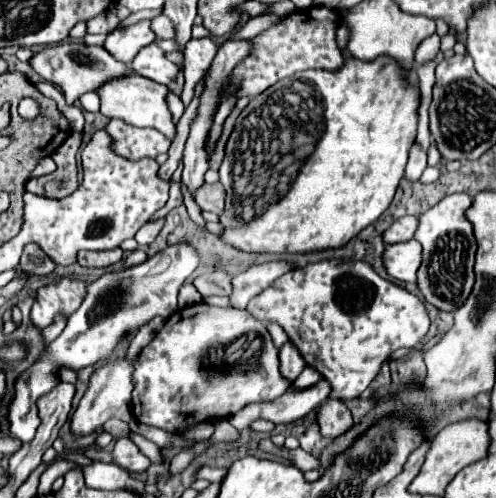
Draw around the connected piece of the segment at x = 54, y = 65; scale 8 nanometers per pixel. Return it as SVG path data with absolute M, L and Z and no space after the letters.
M62 42L58 46L44 46L30 58L28 64L44 80L60 86L68 102L76 102L82 94L96 90L104 82L132 72L130 66L114 60L102 46L84 46L82 42Z

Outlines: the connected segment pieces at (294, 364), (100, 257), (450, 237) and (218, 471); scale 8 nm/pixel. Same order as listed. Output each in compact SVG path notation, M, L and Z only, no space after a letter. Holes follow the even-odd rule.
M290 342L282 344L280 348L280 372L282 376L286 376L290 382L294 382L298 378L298 374L304 370L306 362L302 362L302 356L298 354L298 350L294 350L294 346L290 346Z
M120 248L104 250L104 252L86 252L86 250L78 252L78 264L86 266L86 268L106 268L106 266L112 266L120 260L122 260Z
M452 194L440 200L436 206L426 210L418 218L418 230L414 238L422 244L422 266L418 268L418 290L428 304L434 304L442 312L454 312L474 288L474 254L476 240L472 234L472 226L466 220L464 212L470 208L468 194ZM468 278L468 292L464 292L464 282Z
M202 468L198 472L198 478L204 478L204 480L210 480L210 482L222 482L224 476L228 474L228 468Z

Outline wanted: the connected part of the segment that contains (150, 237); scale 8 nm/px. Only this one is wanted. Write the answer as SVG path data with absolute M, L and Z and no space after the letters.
M164 218L153 222L147 222L138 230L135 235L135 240L138 244L150 245L160 233L160 230L164 226Z

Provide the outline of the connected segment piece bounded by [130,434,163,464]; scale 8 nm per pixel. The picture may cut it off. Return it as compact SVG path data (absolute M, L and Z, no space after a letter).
M132 434L130 438L132 438L132 440L134 440L134 444L140 448L140 452L152 460L152 464L162 464L162 450L160 450L154 442L146 440L146 438L144 438L144 436L140 436L140 434Z

